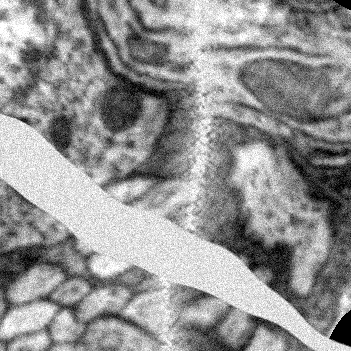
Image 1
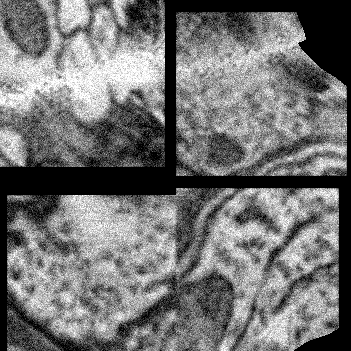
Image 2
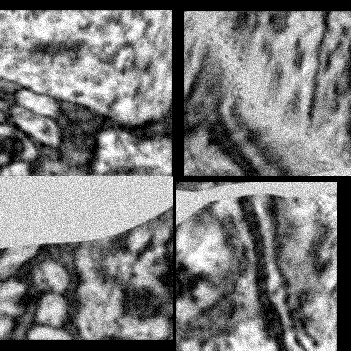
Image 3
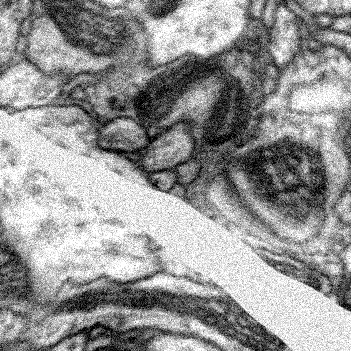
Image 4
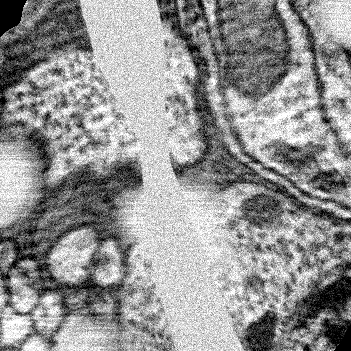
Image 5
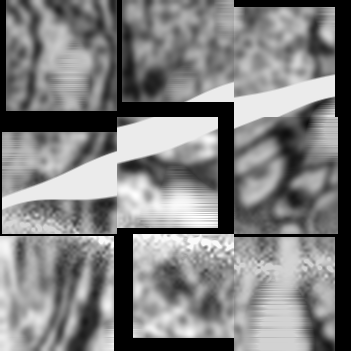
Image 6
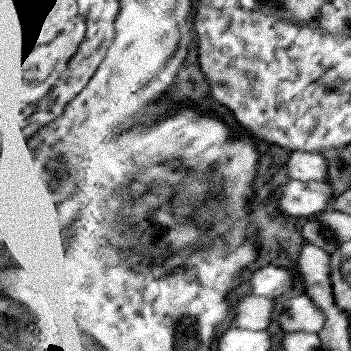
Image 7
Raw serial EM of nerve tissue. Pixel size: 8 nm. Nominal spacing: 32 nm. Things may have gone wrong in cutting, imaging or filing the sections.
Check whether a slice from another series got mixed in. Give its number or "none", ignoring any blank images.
4

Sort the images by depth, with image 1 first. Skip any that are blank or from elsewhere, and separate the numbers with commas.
1, 5, 2, 6, 7, 3

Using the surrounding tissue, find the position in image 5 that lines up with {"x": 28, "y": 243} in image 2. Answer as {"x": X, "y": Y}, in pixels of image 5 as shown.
{"x": 31, "y": 120}

